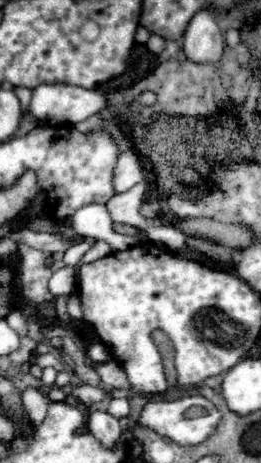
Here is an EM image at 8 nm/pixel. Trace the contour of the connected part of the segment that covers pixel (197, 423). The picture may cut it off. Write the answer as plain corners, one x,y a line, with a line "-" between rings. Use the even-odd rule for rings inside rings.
183,396
183,398
171,400
171,402
149,402
143,408
139,422
141,422
141,426
151,428
161,436
171,438
173,442
177,442
181,446
191,446
191,444
201,444
209,434
213,434
219,420
221,420
221,412
207,398

